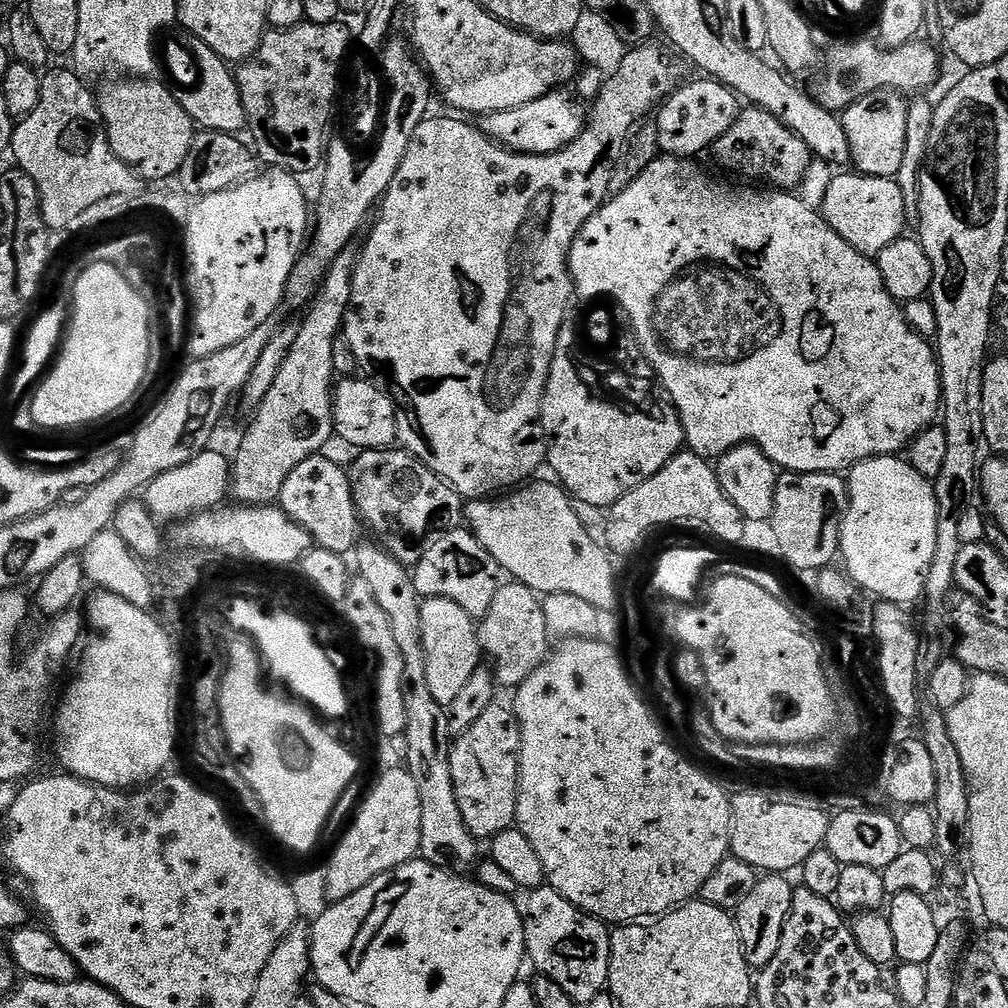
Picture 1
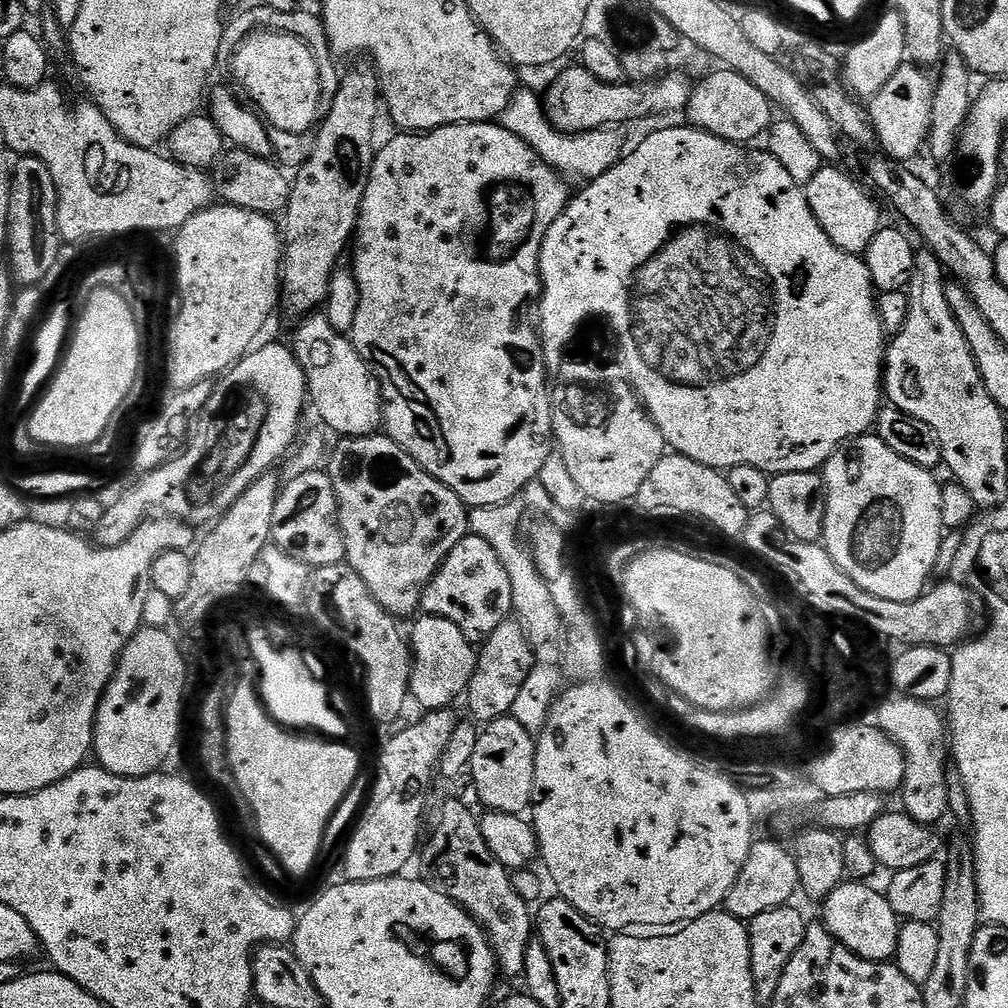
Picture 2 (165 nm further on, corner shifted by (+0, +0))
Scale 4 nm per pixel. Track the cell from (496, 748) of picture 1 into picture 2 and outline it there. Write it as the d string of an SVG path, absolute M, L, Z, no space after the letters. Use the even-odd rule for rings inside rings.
M506 715L501 720L493 720L483 725L478 746L474 746L470 776L476 787L476 796L485 809L495 812L515 812L524 814L529 811L534 800L534 758L536 741L533 733L527 732L522 725Z

